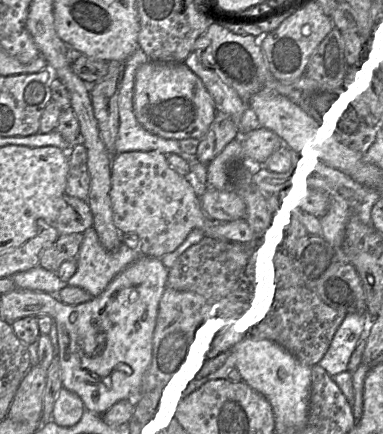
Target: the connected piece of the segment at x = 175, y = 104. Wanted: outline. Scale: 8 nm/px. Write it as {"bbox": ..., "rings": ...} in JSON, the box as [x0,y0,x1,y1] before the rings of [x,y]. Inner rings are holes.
{"bbox":[133,60,218,141],"rings":[[[151,60],[141,64],[136,71],[133,96],[133,110],[136,119],[145,129],[162,138],[177,141],[181,141],[188,138],[194,138],[200,141],[207,134],[211,124],[218,115],[214,101],[209,92],[207,91],[207,89],[205,88],[202,80],[189,67],[187,67],[184,63],[162,63]]]}

